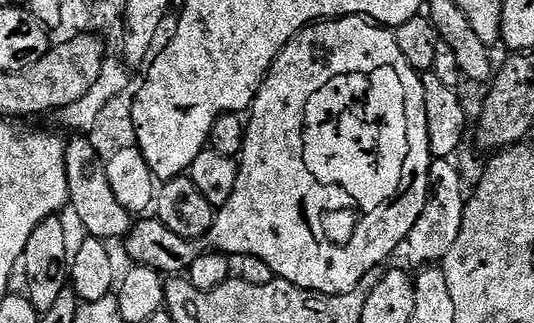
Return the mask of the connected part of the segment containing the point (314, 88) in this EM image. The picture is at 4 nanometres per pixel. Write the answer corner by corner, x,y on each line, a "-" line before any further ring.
338,17
317,21
315,25
307,25
290,43
286,43
286,47
276,56
272,70
262,83
246,121
244,149
238,156
240,170
238,183
234,183
234,195
230,195
230,203
219,206
212,230
201,237
197,244
182,239
182,235
174,235
174,231
170,231
170,227
166,227
158,219
140,219
133,224
127,237
123,238
122,246
124,245
125,251
128,252
133,266
145,265
161,275
187,274
194,259
198,259
201,253
215,251
236,259
256,256
273,269
279,280
309,289
311,293
348,293
358,287
360,280
371,269
380,269
383,261
407,242
410,231
415,223
418,223
418,216
422,215
422,207
426,207
428,172
433,160
426,131
424,83
421,74
412,69
410,63
406,63
406,55
402,55
398,48
395,32
391,28
376,24
375,21
369,21
366,17

